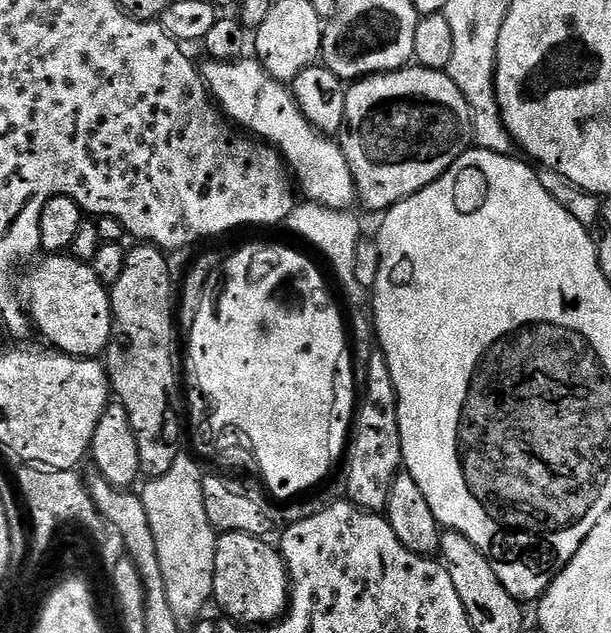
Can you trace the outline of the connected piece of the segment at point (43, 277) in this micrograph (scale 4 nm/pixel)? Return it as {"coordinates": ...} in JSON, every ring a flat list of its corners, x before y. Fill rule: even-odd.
{"coordinates":[[48,256,43,259,45,262,37,261,32,271,28,274,28,279,22,282,22,297,26,303,26,309,32,319,32,325,45,338,49,347,55,348,62,354,73,354,75,358,95,358,99,359,108,349,108,341,112,339,112,299,109,287,103,286,98,280,98,276,92,271,91,265,80,262,71,256]]}

